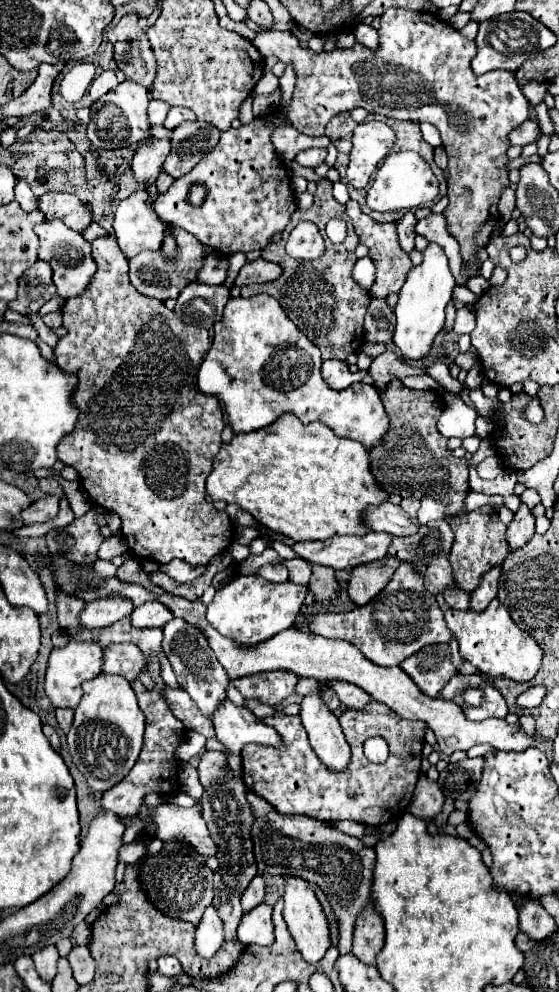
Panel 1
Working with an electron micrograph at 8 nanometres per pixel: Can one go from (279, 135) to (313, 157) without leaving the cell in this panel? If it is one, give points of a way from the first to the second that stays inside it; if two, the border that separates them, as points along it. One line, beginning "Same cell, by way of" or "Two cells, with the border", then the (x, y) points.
Two cells, with the border (295, 160), (296, 155), (300, 151), (303, 151), (304, 149), (309, 149), (312, 147), (326, 148)

